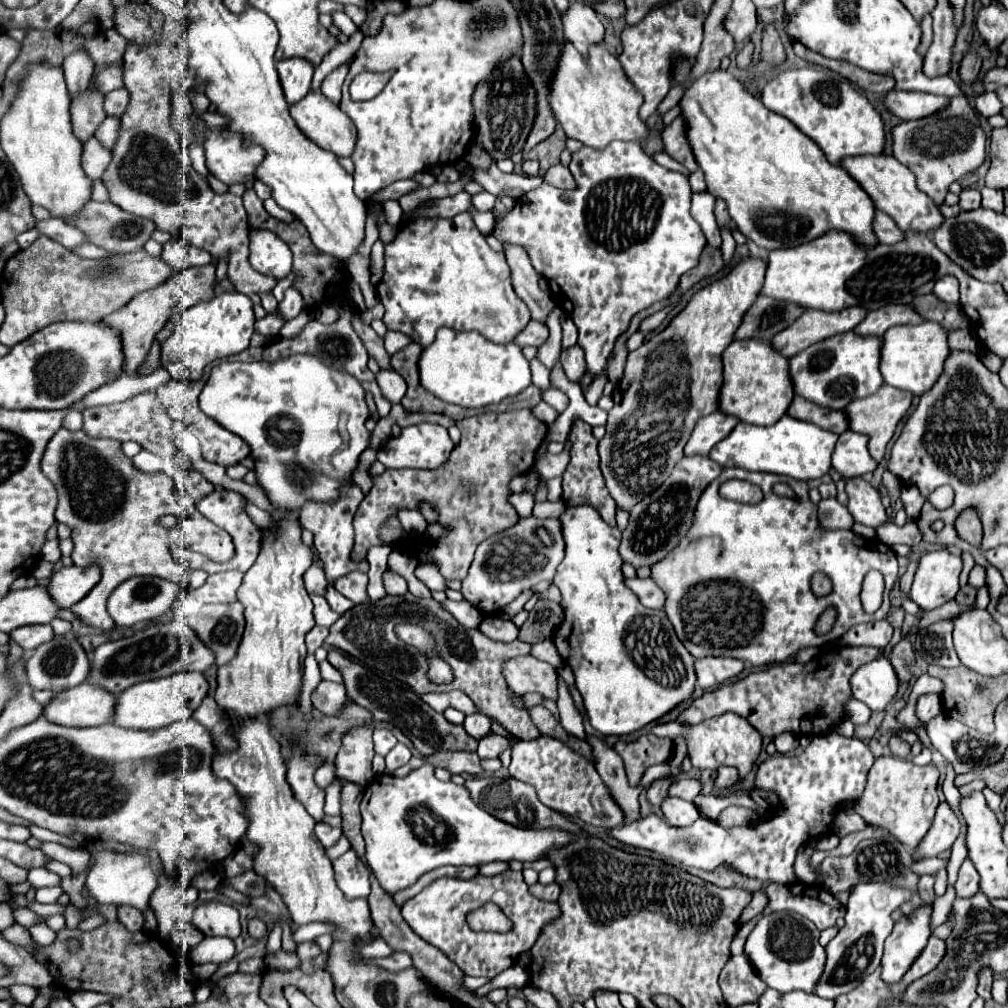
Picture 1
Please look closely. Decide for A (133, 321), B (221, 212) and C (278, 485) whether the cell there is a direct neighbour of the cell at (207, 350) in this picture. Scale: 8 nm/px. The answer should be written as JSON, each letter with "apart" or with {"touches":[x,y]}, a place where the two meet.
{"A":{"touches":[201,301]},"B":{"touches":[242,292]},"C":{"touches":[222,359]}}

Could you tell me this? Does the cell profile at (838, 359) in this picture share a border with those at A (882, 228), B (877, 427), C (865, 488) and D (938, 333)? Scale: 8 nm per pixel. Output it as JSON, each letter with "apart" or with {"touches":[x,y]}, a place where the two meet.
{"A":"apart","B":{"touches":[863,397]},"C":"apart","D":{"touches":[879,361]}}

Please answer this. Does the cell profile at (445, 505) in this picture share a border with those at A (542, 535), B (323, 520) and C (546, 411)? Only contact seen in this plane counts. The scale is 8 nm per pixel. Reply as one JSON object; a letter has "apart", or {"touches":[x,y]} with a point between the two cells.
{"A":{"touches":[482,541]},"B":{"touches":[353,534]},"C":{"touches":[537,417]}}

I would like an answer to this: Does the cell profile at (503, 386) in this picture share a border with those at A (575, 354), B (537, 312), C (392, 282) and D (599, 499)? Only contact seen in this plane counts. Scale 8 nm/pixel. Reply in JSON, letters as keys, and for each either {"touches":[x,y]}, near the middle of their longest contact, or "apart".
{"A":"apart","B":"apart","C":{"touches":[467,330]},"D":"apart"}

